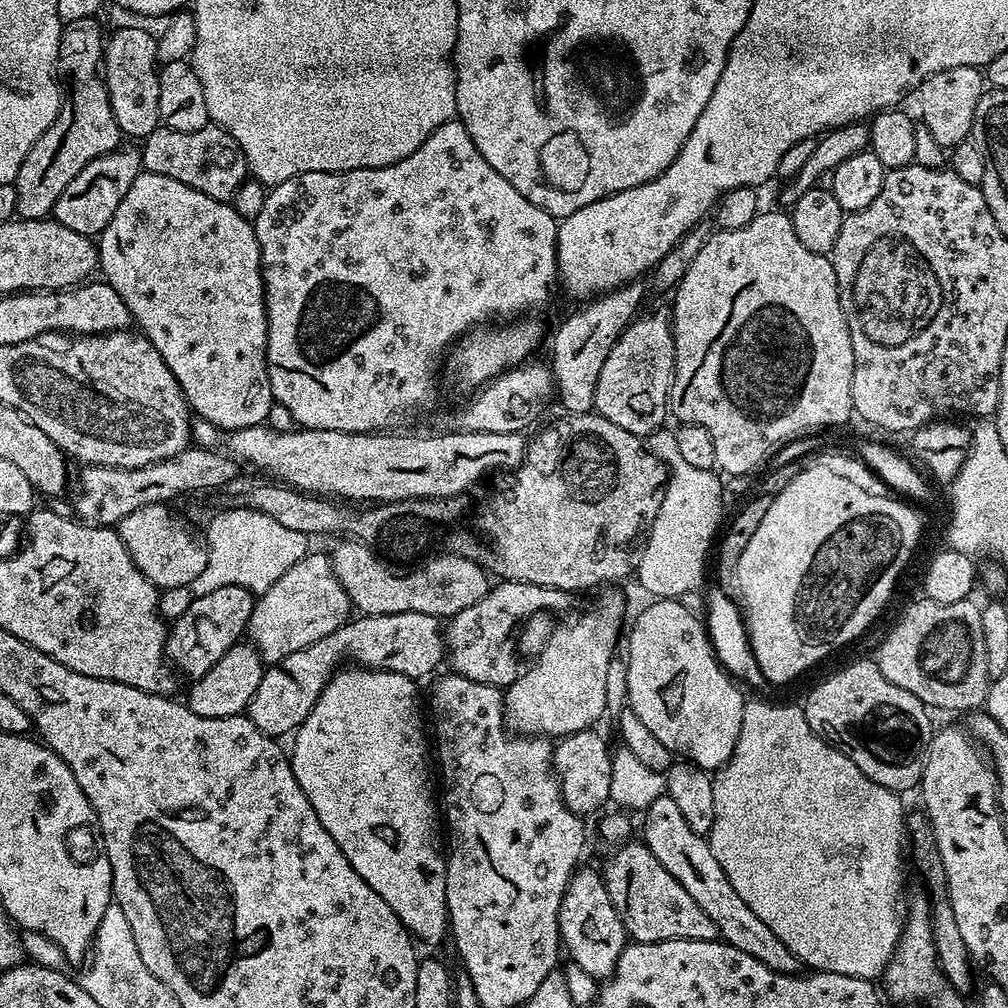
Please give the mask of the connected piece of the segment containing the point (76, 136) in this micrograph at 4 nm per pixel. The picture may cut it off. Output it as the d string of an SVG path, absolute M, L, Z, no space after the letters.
M90 16L70 21L61 27L58 76L65 85L72 85L63 93L60 112L50 130L46 130L46 134L34 142L16 175L16 216L21 220L45 219L58 198L62 198L62 190L66 190L66 186L78 178L82 166L121 147L122 133L114 120L110 94L102 75L106 32L100 29L98 21L96 16Z

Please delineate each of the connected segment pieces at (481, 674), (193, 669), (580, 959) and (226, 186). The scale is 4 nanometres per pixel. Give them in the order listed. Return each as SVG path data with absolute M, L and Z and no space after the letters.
M506 580L489 587L486 595L474 606L466 606L447 621L443 629L447 663L452 663L451 671L457 676L465 676L474 682L489 684L504 690L518 675L516 660L508 649L508 639L516 627L523 625L533 616L564 612L574 600L573 593L554 590L546 586L534 586L530 582Z
M222 586L222 590L193 598L186 614L171 621L168 628L164 654L169 665L177 673L185 672L188 678L206 674L206 670L210 670L210 666L214 666L218 658L227 654L235 644L241 643L242 637L248 631L251 612L256 602L257 597L242 586Z
M577 867L566 886L566 894L562 898L562 906L558 914L560 942L566 949L569 961L577 963L587 974L597 981L603 981L616 970L616 963L626 946L624 923L610 902L610 894L606 890L601 873L592 868Z
M209 122L202 130L183 132L158 127L143 137L140 163L143 171L166 174L215 200L231 201L236 192L249 179L248 159L242 154L242 146L217 124Z

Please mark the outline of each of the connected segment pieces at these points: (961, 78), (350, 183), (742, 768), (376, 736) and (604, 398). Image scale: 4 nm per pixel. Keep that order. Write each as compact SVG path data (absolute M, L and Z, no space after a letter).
M954 66L950 70L936 72L920 83L919 119L926 126L926 130L930 130L938 146L950 150L971 137L974 110L978 110L978 102L983 98L985 91L985 73L970 66Z
M456 118L447 120L445 124L438 126L438 130L434 130L434 134L430 134L430 138L426 138L426 142L422 142L422 146L418 146L418 150L414 150L414 154L402 158L402 162L394 162L390 166L378 166L377 168L355 168L345 172L307 172L306 174L298 174L294 178L286 178L286 182L281 184L271 185L262 202L262 210L258 210L258 214L254 217L254 227L260 246L260 269L264 274L264 301L268 311L268 377L272 387L272 398L279 407L281 404L297 420L297 425L300 428L379 433L381 430L395 429L392 428L395 424L404 424L407 420L414 419L419 412L430 411L436 404L436 363L439 360L441 363L442 357L453 344L471 332L473 328L499 321L496 320L499 316L520 318L525 314L536 314L534 312L539 308L546 307L551 302L552 287L555 289L558 284L556 274L557 217L534 206L534 202L522 198L522 194L518 194L518 190L514 190L514 186L510 186L510 182L506 182L506 178L502 178L502 174L498 174L498 170L494 170L494 166L490 166L490 162L486 162L486 158L482 158L478 146L474 146L474 138L470 138L466 126Z
M752 698L744 705L742 714L742 730L738 734L738 746L734 746L734 754L723 768L712 776L714 790L714 826L706 833L710 850L714 850L714 858L718 858L718 866L730 878L730 886L734 886L738 898L778 934L778 938L790 951L800 959L801 965L818 972L830 974L846 974L850 978L862 978L875 981L883 977L884 968L892 960L896 952L896 943L900 940L902 920L896 917L896 903L900 900L900 883L904 876L900 871L906 864L906 808L900 805L901 797L886 786L878 786L846 754L833 748L814 730L810 730L810 722L806 722L803 707L792 704L767 704L764 698Z
M344 666L333 672L332 677L328 679L328 685L322 690L322 694L318 698L318 702L314 702L314 710L310 710L310 714L300 723L300 727L294 733L292 748L290 747L290 759L292 761L292 769L294 770L294 778L298 778L298 786L302 786L302 794L306 794L306 798L310 798L310 806L314 806L314 814L318 814L318 822L322 822L322 826L326 826L330 838L334 838L334 842L338 842L338 850L342 850L342 854L346 854L346 858L350 862L350 866L354 866L354 870L358 870L358 874L366 883L376 891L382 898L382 902L386 902L386 906L390 906L390 910L394 910L394 914L398 914L398 918L408 929L409 933L417 941L425 940L428 944L436 944L443 936L447 937L450 932L448 922L448 903L446 902L446 863L445 857L442 855L442 848L436 845L436 816L438 820L438 804L432 801L432 784L428 781L428 756L430 760L430 740L424 737L424 724L426 728L426 720L420 717L420 696L416 693L417 681L411 676L403 676L397 672L383 672L377 668L362 668L359 666Z
M660 312L653 316L642 316L633 319L620 339L613 342L610 354L606 354L606 362L602 362L602 374L598 374L592 407L595 415L614 422L614 426L647 438L670 416L676 347L672 326L665 313L664 316Z

